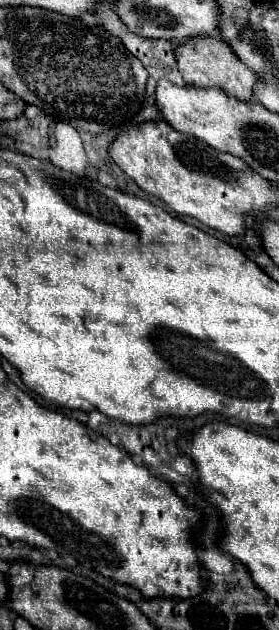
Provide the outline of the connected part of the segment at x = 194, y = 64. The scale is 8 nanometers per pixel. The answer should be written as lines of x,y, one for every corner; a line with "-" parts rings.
195,36
185,40
175,48
175,60
187,84
203,88
217,86
239,100
249,100
253,94
253,84
257,82
257,76
229,50
229,44
219,36

